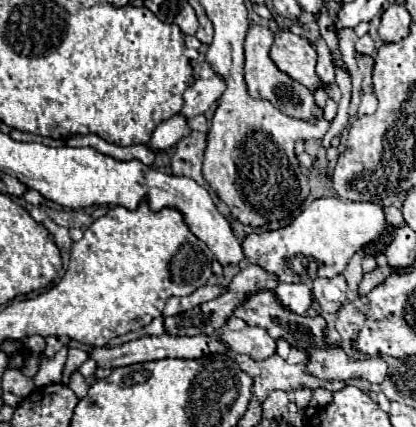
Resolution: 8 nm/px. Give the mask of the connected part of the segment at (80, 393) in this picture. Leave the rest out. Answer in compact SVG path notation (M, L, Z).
M75 370L75 372L71 374L69 388L77 394L77 398L83 398L83 396L87 394L87 382L85 382L85 378L81 376L81 372L79 372L79 370Z

